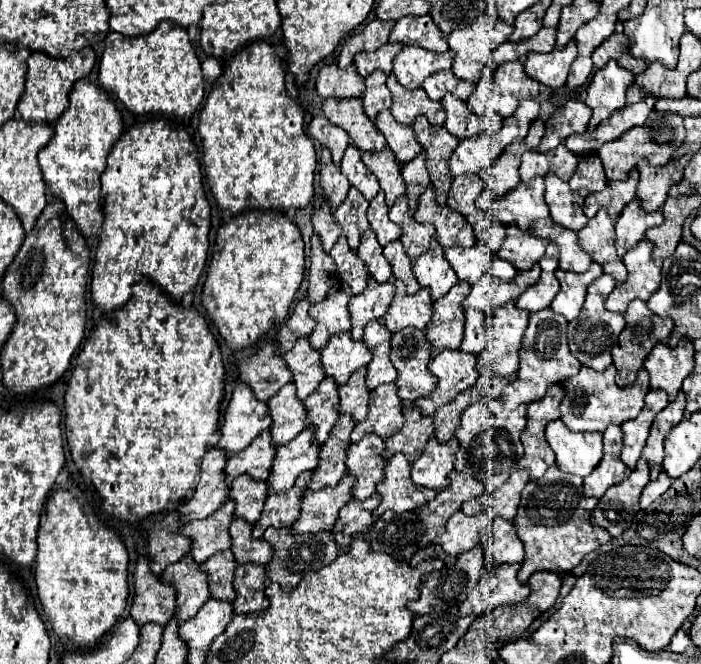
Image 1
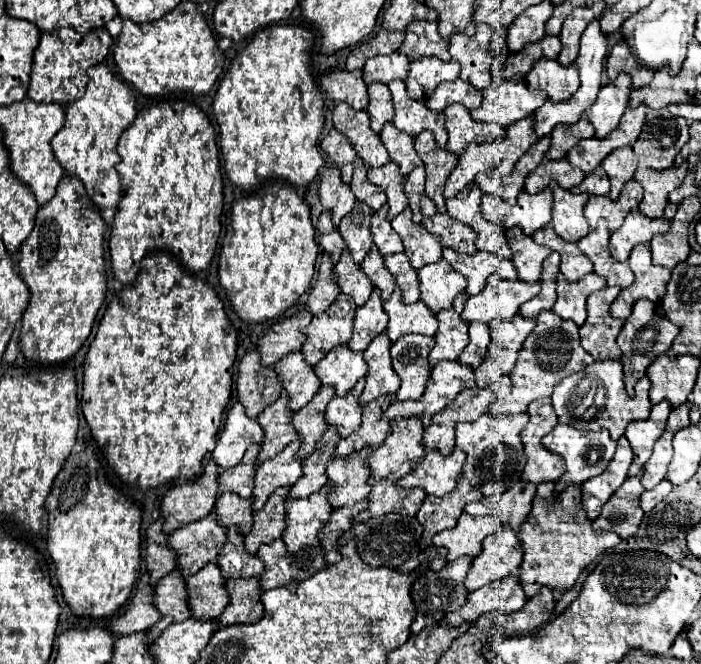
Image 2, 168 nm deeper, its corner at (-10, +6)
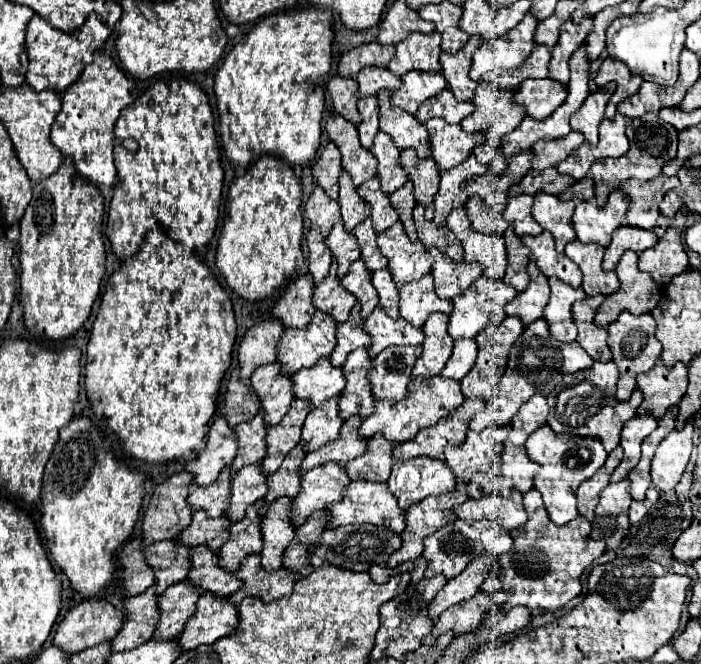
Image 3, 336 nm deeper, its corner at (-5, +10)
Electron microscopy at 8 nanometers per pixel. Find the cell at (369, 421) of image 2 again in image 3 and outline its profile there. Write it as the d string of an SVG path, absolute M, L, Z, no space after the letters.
M358 416L348 418L342 424L342 430L340 430L338 438L330 440L326 446L322 446L322 452L314 450L314 452L306 454L306 458L300 464L300 470L306 472L306 470L310 470L318 464L328 464L328 462L344 464L344 462L360 456L366 450L366 440L360 438L360 432L358 432L360 422L362 420Z

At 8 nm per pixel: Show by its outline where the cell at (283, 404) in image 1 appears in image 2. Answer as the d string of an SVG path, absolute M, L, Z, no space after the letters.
M283 394L277 402L273 402L271 406L267 406L261 414L259 414L259 424L265 430L265 438L263 438L263 450L259 452L259 462L273 458L275 454L279 454L289 442L297 440L297 430L291 426L291 418L293 412L287 410L287 394Z

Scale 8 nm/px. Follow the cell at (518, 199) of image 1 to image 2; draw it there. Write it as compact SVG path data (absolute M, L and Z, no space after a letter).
M551 188L539 194L521 192L515 206L495 194L485 194L481 200L481 212L487 220L501 224L503 228L519 226L527 236L551 222Z

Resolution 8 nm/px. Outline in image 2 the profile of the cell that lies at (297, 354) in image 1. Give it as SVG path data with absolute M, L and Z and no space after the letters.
M291 352L279 362L275 362L275 372L283 380L283 392L291 396L291 410L299 410L303 404L307 404L313 394L321 388L319 378L315 378L313 366L309 366L303 358L303 352Z

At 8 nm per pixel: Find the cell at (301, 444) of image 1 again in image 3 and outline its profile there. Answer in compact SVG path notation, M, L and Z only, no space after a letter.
M258 464L244 466L232 478L230 506L226 508L226 518L230 522L240 522L246 514L246 508L266 494L266 476L260 472Z

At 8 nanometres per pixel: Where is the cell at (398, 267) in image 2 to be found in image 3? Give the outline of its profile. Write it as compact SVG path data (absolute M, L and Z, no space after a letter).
M376 270L372 274L372 284L380 296L380 306L390 318L398 318L398 288L390 278L388 270Z

